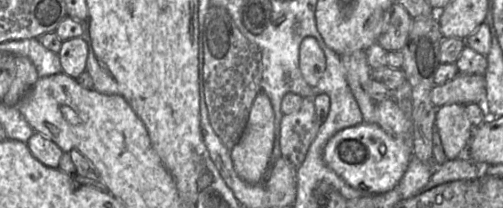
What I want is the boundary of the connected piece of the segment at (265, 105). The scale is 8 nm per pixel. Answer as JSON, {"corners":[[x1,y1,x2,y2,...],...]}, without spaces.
{"corners":[[260,91,253,101,245,130,231,150,236,173,250,184,262,183,270,171,270,157,274,144,274,110,269,97]]}

